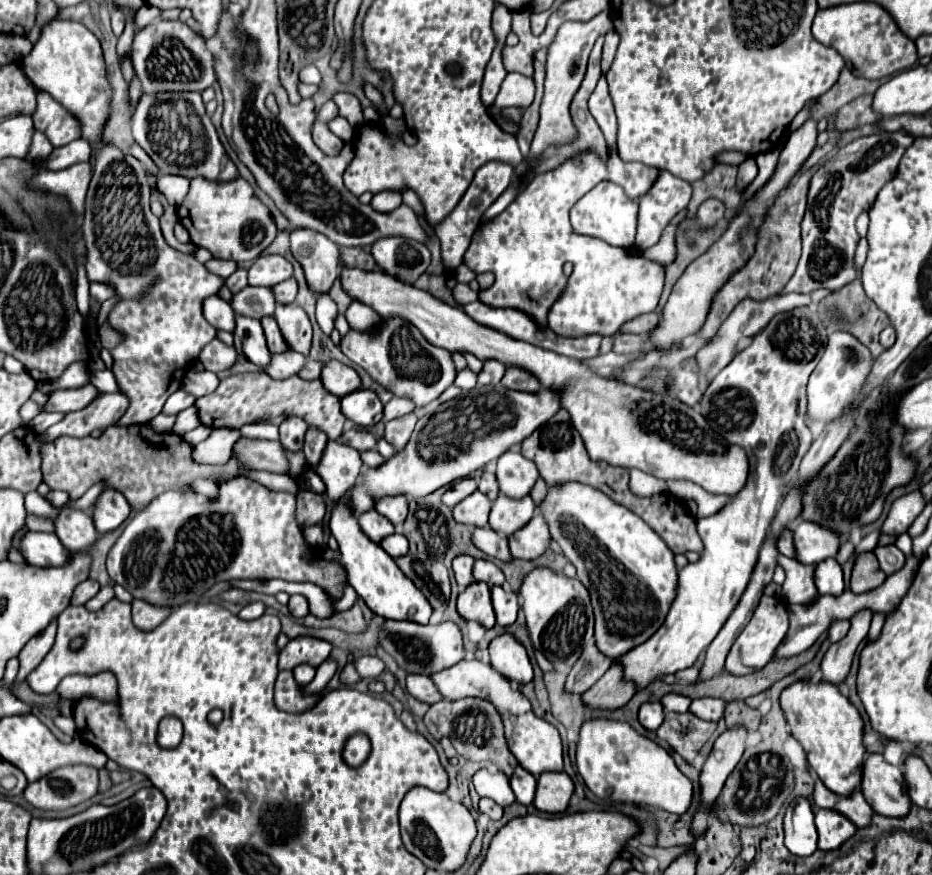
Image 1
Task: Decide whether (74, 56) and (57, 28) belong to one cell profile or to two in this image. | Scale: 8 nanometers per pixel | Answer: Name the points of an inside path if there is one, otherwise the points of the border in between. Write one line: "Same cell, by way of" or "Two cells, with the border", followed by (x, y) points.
Same cell, by way of (79, 53)

